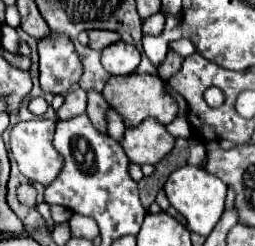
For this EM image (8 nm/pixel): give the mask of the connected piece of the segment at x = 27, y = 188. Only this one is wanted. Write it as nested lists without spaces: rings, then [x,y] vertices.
[[[24,183],[16,189],[16,197],[22,205],[26,207],[34,207],[34,201],[36,201],[36,189],[30,185],[30,183]]]

